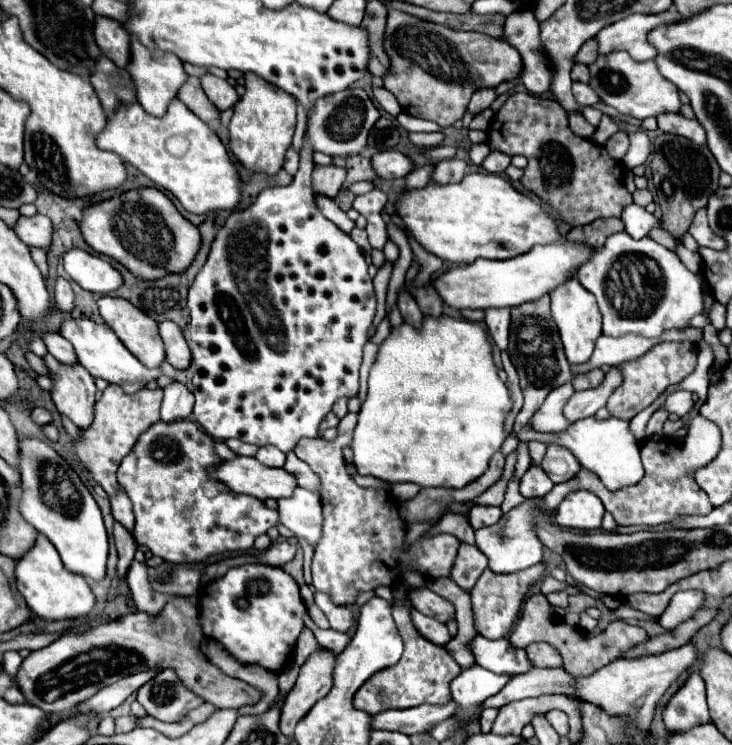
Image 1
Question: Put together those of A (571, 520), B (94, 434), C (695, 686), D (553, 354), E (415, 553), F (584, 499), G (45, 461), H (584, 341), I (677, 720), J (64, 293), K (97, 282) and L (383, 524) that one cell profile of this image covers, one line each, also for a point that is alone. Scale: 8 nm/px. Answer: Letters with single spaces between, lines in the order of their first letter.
A F
B
C I
D
E L
G
H
J
K

